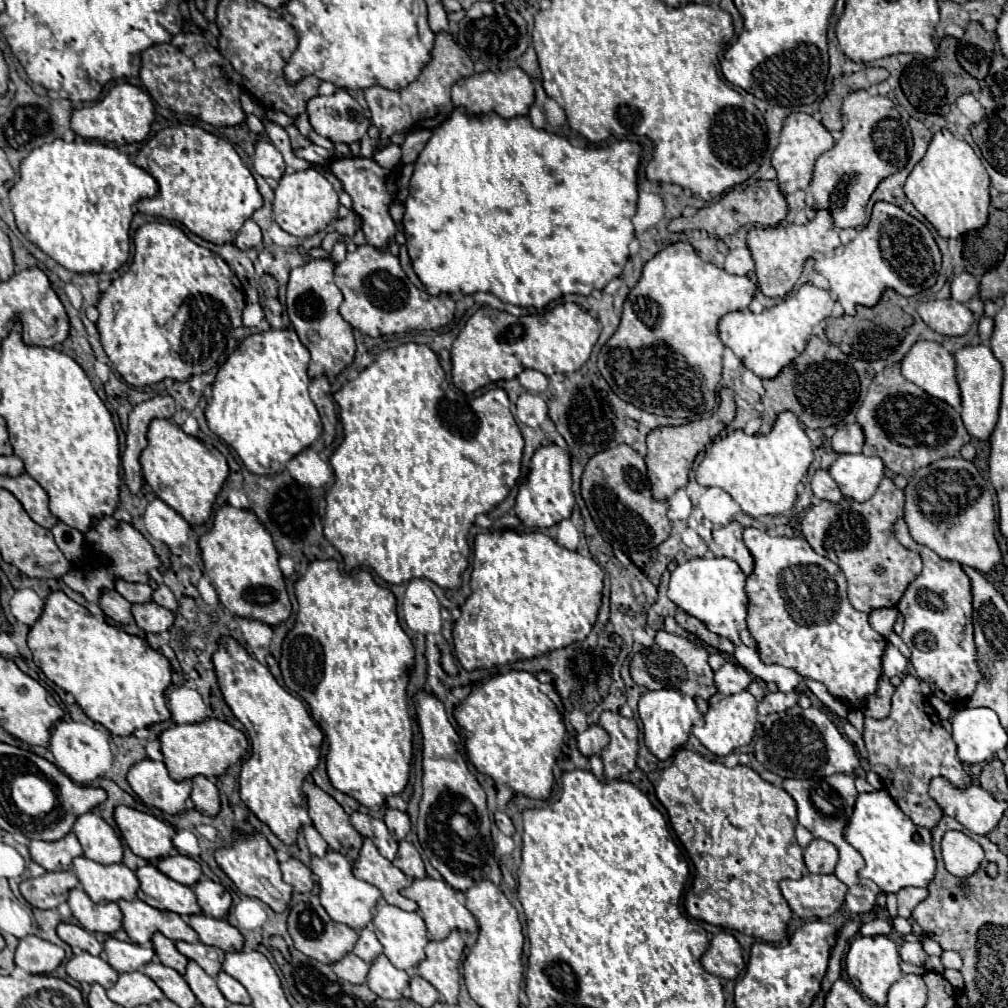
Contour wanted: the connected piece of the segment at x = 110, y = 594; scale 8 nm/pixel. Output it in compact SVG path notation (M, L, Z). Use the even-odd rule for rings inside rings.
M104 589L102 591L102 595L100 595L100 607L102 607L102 611L110 619L114 619L118 623L128 625L128 623L134 621L134 617L130 617L130 603L118 591L114 591L114 589Z

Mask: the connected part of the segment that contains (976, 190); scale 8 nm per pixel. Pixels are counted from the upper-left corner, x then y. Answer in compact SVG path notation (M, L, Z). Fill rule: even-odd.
M940 129L924 155L924 159L912 169L904 183L908 201L934 225L944 239L958 239L960 235L982 229L988 221L990 209L990 177L972 151L972 147L956 139L948 129Z

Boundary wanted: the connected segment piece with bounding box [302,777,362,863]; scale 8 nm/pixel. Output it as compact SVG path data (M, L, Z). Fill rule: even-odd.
M310 777L306 779L302 791L306 793L308 813L318 833L324 837L330 849L342 853L348 861L354 863L362 847L362 835L350 825L344 809L336 803L334 797L316 787Z

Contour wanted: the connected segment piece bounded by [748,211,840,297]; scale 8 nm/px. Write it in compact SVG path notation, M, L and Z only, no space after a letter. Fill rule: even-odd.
M818 211L806 225L786 225L786 227L754 227L748 231L748 249L756 263L758 287L766 297L784 297L792 291L798 281L804 263L814 253L830 253L840 247L838 229L832 223L828 211Z

